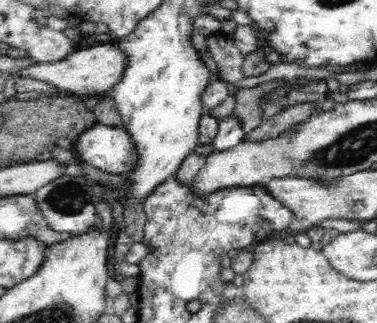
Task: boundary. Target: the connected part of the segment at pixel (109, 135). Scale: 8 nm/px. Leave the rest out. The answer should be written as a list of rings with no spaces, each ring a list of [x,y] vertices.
[[[97,122],[72,140],[73,153],[96,169],[128,174],[137,164],[136,146],[124,125],[102,125]]]

